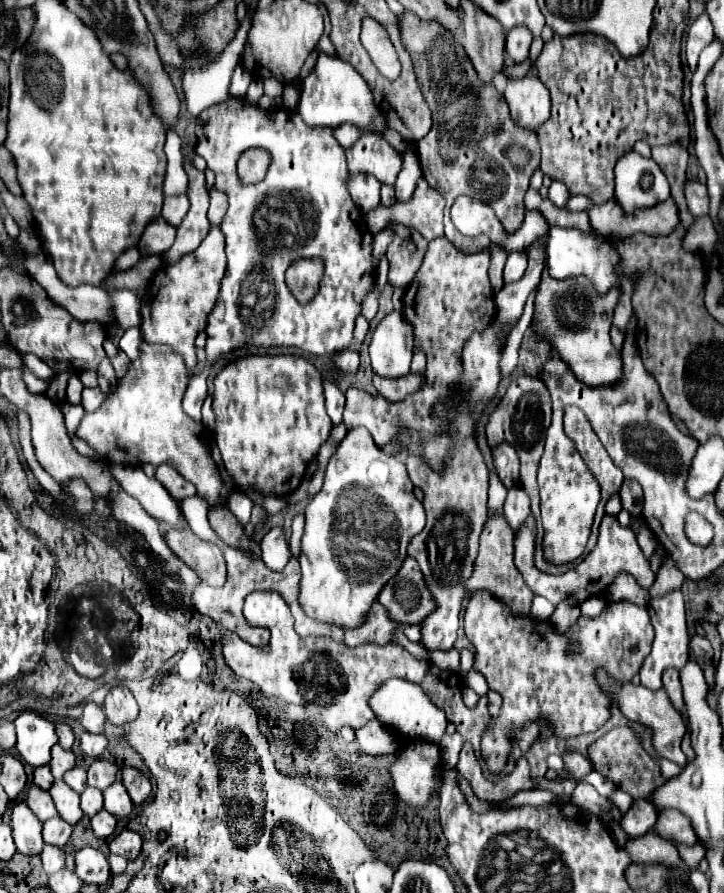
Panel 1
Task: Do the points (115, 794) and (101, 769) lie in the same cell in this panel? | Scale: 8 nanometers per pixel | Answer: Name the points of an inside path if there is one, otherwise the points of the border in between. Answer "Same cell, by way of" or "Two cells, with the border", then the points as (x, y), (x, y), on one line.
Two cells, with the border (103, 792), (104, 789), (107, 789), (108, 787), (110, 787), (110, 785), (113, 785), (114, 781), (116, 781), (116, 779), (119, 776)

